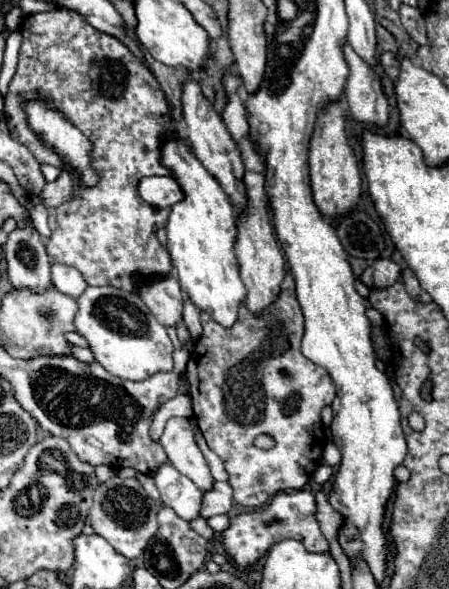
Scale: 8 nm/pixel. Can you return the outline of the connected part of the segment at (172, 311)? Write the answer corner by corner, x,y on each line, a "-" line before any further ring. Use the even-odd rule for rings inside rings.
175,273
131,275
131,281
135,285
135,295
145,301
161,325
177,325
181,321
183,293

